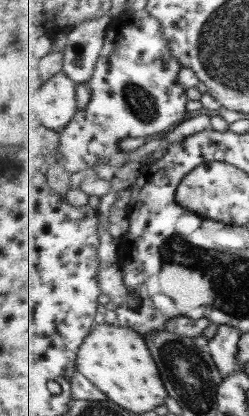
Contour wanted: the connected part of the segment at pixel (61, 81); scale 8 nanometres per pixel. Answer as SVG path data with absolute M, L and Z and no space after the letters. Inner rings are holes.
M64 71L44 82L31 95L26 111L40 119L40 125L62 131L78 112L76 82Z

